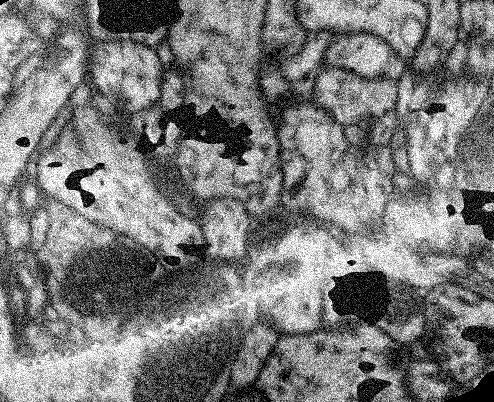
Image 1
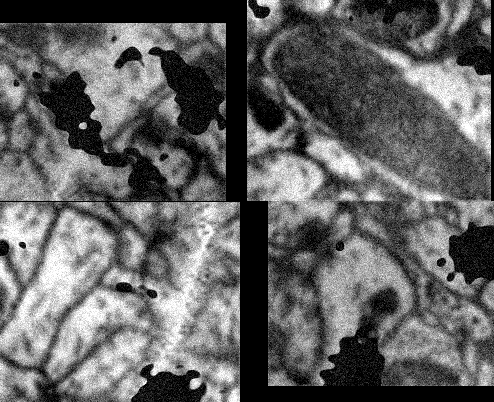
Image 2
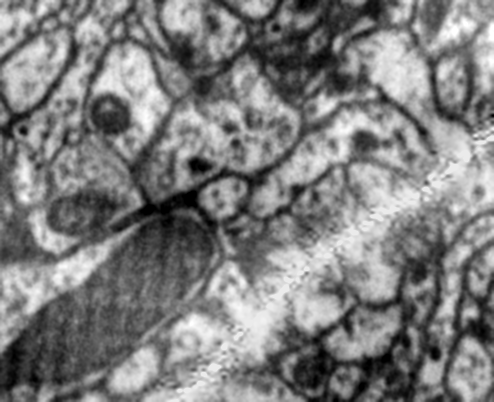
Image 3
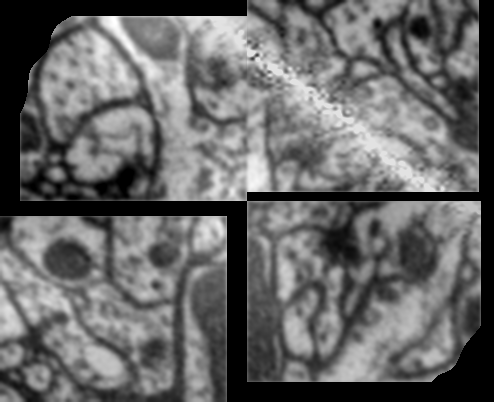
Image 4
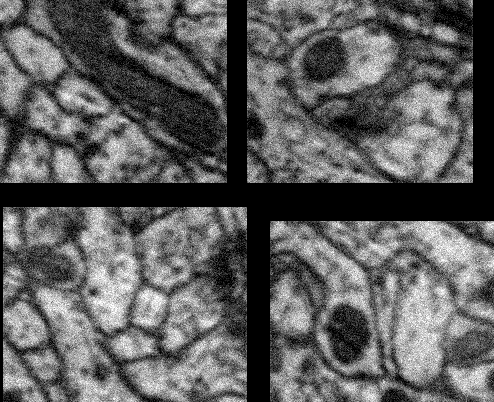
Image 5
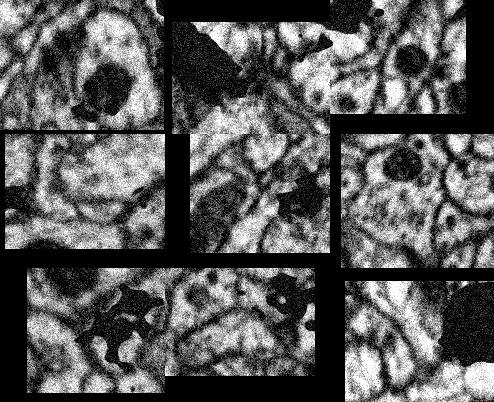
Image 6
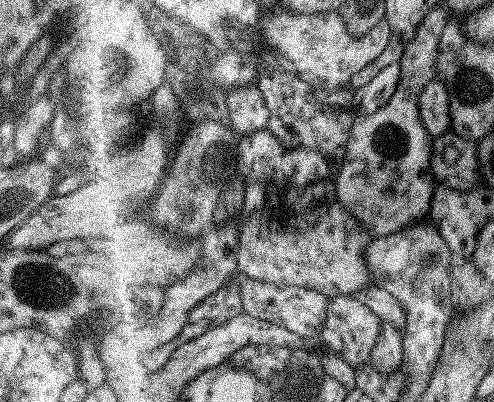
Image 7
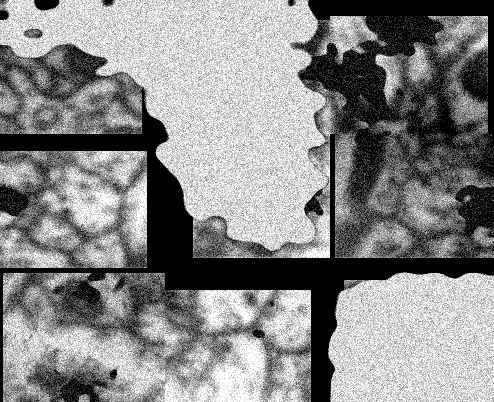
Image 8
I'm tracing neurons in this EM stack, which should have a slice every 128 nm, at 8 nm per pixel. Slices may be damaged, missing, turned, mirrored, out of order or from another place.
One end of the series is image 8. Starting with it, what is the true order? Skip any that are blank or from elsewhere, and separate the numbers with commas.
8, 7, 6, 5, 4, 3, 2, 1

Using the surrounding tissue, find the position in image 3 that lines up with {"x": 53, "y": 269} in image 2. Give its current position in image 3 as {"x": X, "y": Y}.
{"x": 429, "y": 90}

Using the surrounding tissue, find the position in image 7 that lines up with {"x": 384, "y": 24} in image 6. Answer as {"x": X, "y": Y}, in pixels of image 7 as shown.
{"x": 401, "y": 11}

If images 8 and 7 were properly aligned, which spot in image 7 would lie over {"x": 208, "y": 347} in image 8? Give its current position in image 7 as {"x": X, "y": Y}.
{"x": 263, "y": 56}

